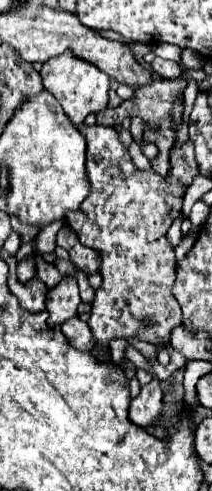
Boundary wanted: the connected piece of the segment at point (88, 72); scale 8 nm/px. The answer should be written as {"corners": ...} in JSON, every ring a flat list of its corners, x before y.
{"corners":[[70,53,48,59,40,69,40,77,42,77,44,89,50,91,60,101,66,117,76,127,80,123,84,123,84,119,90,113,98,113,98,111,106,109,106,105,108,105,110,77,106,73,94,69,94,65,82,63,82,59,74,59,74,55,70,55]]}

